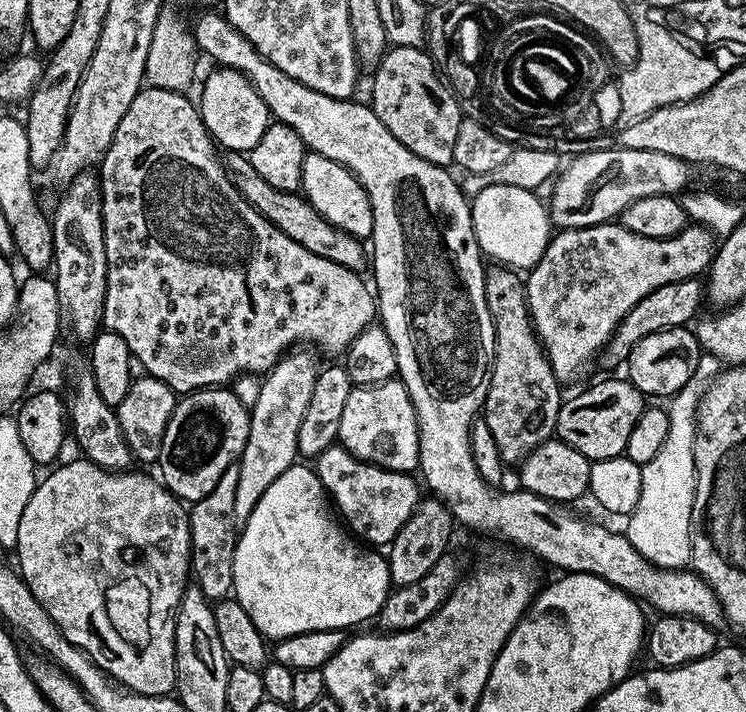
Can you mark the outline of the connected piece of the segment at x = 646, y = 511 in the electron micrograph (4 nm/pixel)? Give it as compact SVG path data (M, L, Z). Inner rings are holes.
M693 378L681 392L671 397L670 434L662 442L662 450L645 464L639 465L642 490L636 508L627 517L628 541L642 558L659 568L689 567L692 559L692 507L696 493L696 467L692 440L696 436L696 409L702 395L702 384Z

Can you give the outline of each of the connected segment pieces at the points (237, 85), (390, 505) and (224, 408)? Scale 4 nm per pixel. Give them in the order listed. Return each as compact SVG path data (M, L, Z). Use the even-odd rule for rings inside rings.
M216 66L213 69L213 72L205 78L204 89L200 92L200 100L198 99L200 116L213 141L221 149L247 154L254 146L258 146L262 134L269 126L268 107L241 72L223 66Z
M339 446L330 447L321 456L315 457L314 471L343 523L361 541L372 546L391 544L402 526L406 526L408 519L415 514L422 499L421 485L415 475L368 464Z
M228 386L200 388L196 392L181 395L174 406L174 414L170 414L170 422L166 426L166 434L162 438L162 450L158 461L159 479L165 488L180 502L195 502L206 498L222 474L239 461L242 450L246 446L246 438L250 434L250 408L243 405Z

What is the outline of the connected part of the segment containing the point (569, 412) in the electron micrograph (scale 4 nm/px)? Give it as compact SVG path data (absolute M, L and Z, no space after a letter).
M600 380L597 384L589 386L585 392L572 396L563 401L558 410L558 422L556 423L555 435L564 444L568 444L578 454L582 454L587 460L599 462L599 460L612 460L615 456L623 457L630 441L631 431L646 409L646 397L640 389L635 388L631 380Z

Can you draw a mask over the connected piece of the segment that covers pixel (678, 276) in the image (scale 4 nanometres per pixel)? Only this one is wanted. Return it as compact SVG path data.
M618 222L557 231L549 239L542 258L526 276L532 324L536 327L536 335L540 337L540 344L548 355L557 380L567 382L574 379L587 360L595 356L597 359L598 353L616 332L621 320L630 314L630 310L634 310L634 306L638 306L638 302L642 302L642 298L670 282L691 280L707 273L717 247L711 231L701 226L686 227L677 236L665 240L642 238L642 234L634 234Z

